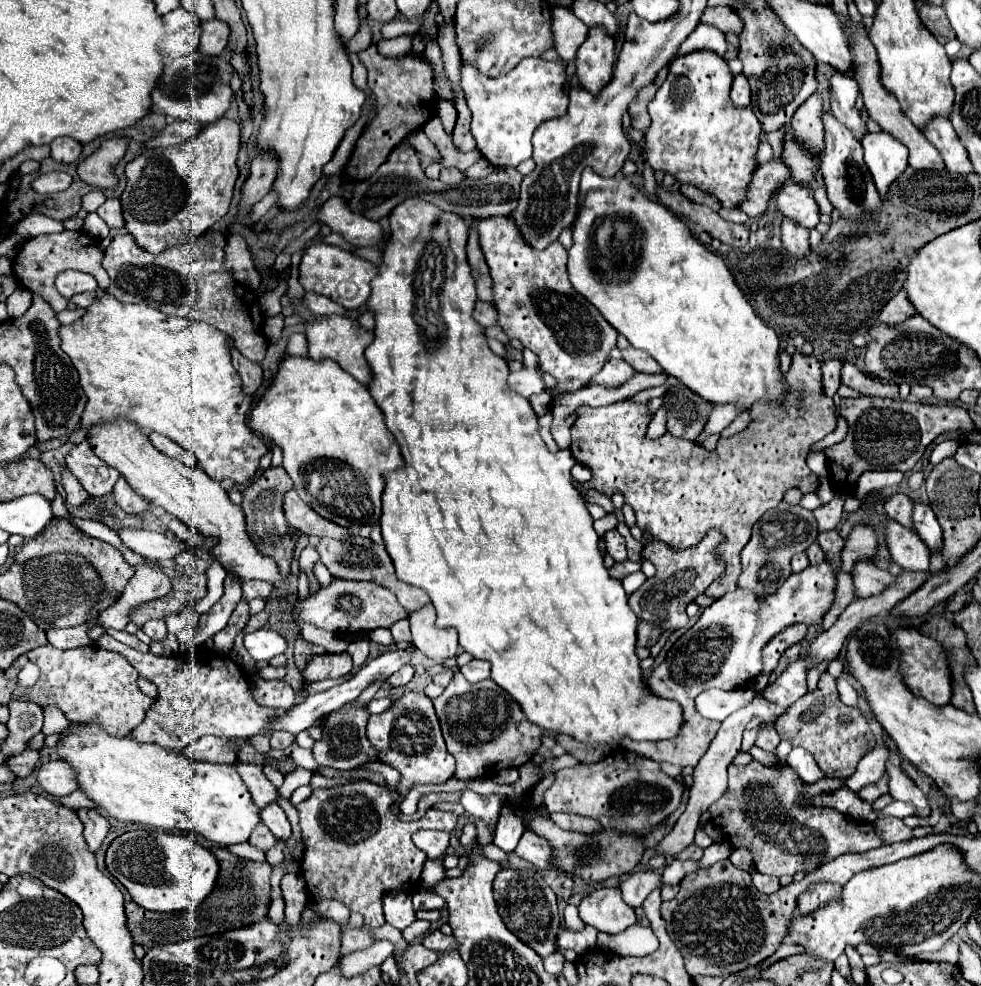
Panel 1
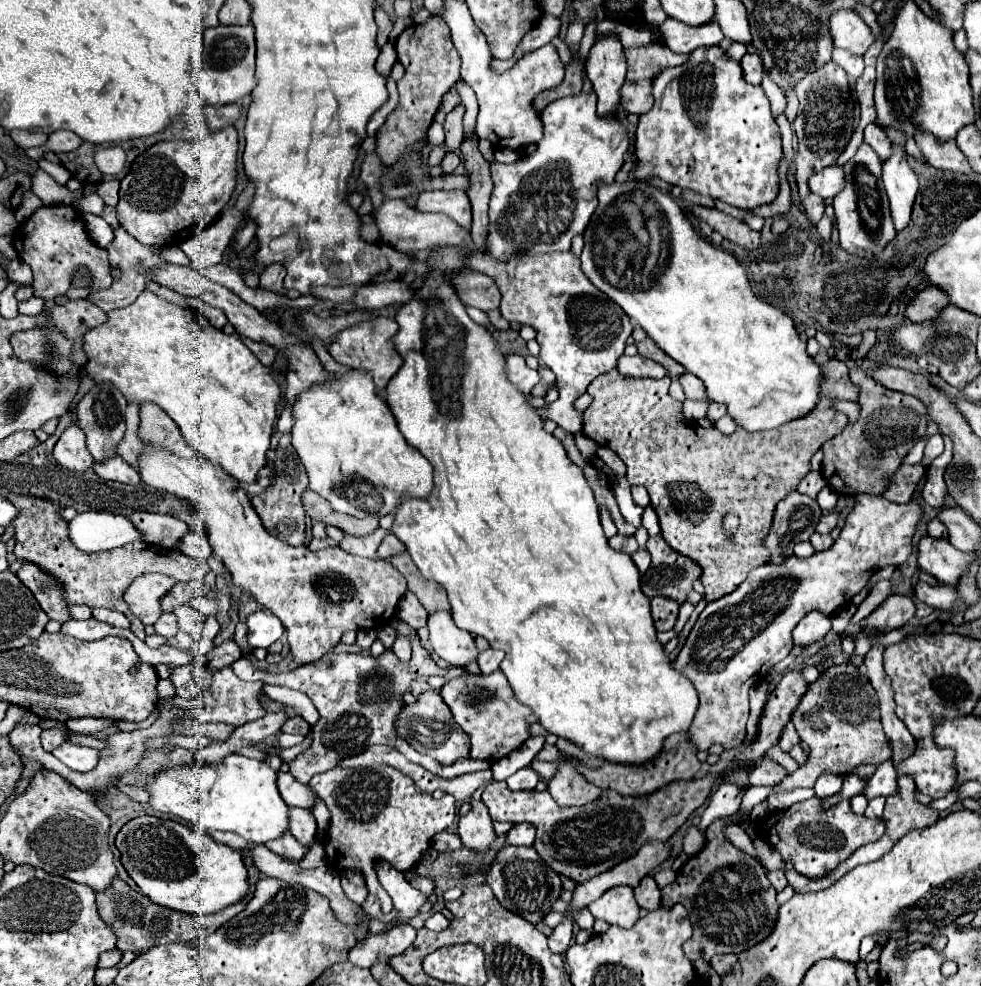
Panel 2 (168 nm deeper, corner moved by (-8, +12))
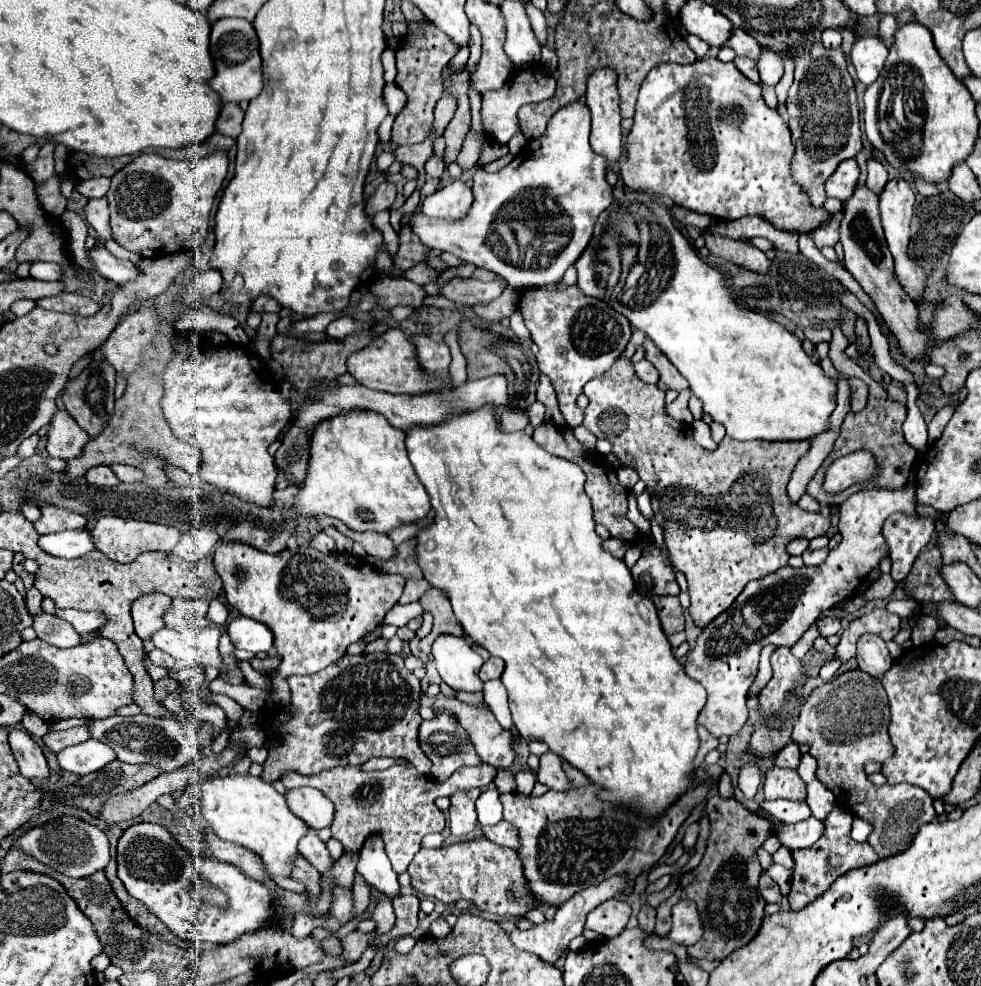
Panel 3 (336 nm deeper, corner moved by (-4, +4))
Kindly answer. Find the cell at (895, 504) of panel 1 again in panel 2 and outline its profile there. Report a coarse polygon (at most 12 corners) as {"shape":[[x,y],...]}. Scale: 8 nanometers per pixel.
{"shape":[[937,518],[927,522],[927,534],[947,538],[947,528]]}

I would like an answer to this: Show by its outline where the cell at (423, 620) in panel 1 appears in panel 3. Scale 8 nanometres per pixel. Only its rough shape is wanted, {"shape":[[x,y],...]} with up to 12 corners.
{"shape":[[439,636],[433,658],[453,690],[481,692],[483,658],[465,638]]}

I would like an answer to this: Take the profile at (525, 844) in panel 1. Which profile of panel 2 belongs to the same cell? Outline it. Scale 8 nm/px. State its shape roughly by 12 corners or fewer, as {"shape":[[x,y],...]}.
{"shape":[[527,822],[515,824],[507,844],[533,846],[535,828]]}

